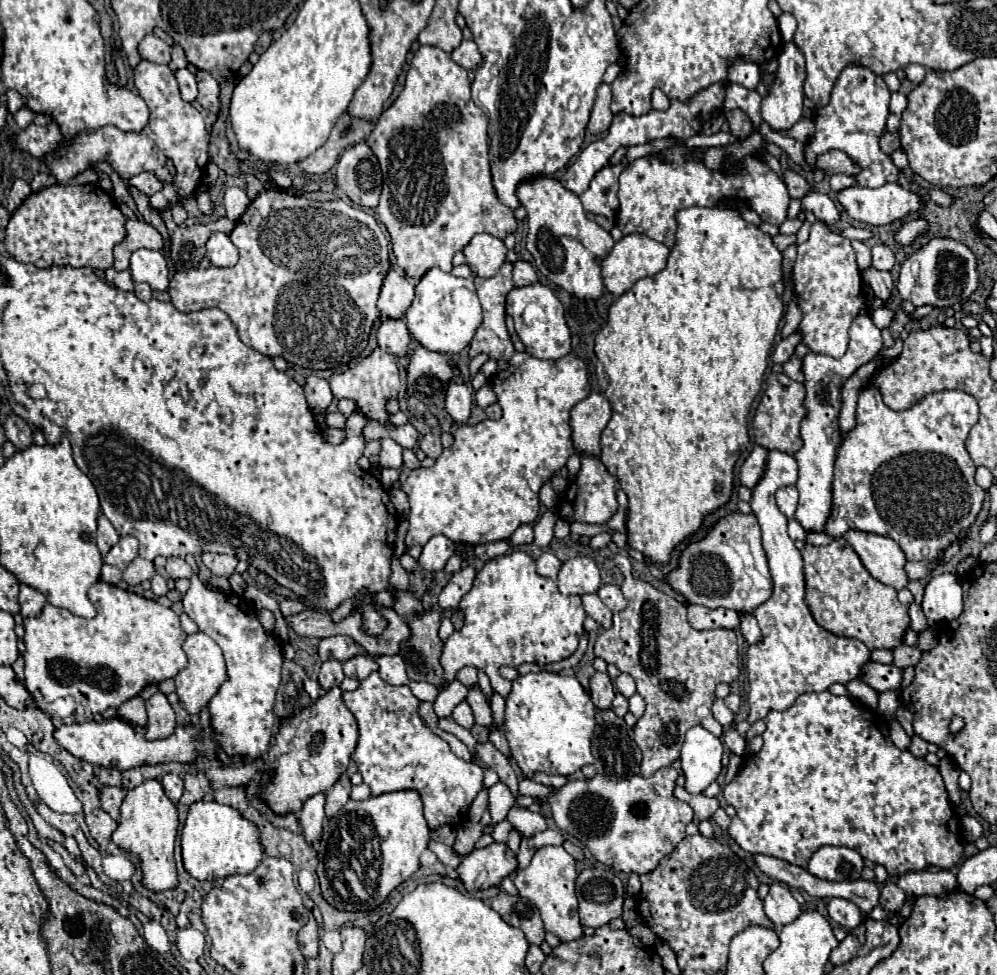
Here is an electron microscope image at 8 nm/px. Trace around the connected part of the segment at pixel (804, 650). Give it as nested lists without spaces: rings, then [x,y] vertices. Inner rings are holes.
[[[770,450],[766,458],[766,470],[758,484],[752,488],[750,506],[762,528],[762,548],[772,572],[774,592],[770,600],[754,610],[754,618],[758,620],[764,640],[748,648],[748,724],[764,720],[770,710],[786,710],[804,692],[824,692],[836,682],[846,684],[848,680],[858,678],[862,666],[870,660],[870,650],[864,646],[864,642],[856,638],[834,636],[832,632],[820,628],[804,602],[802,556],[800,550],[796,550],[794,542],[788,538],[788,518],[778,510],[774,500],[778,488],[796,484],[796,480],[796,460],[790,454]]]

